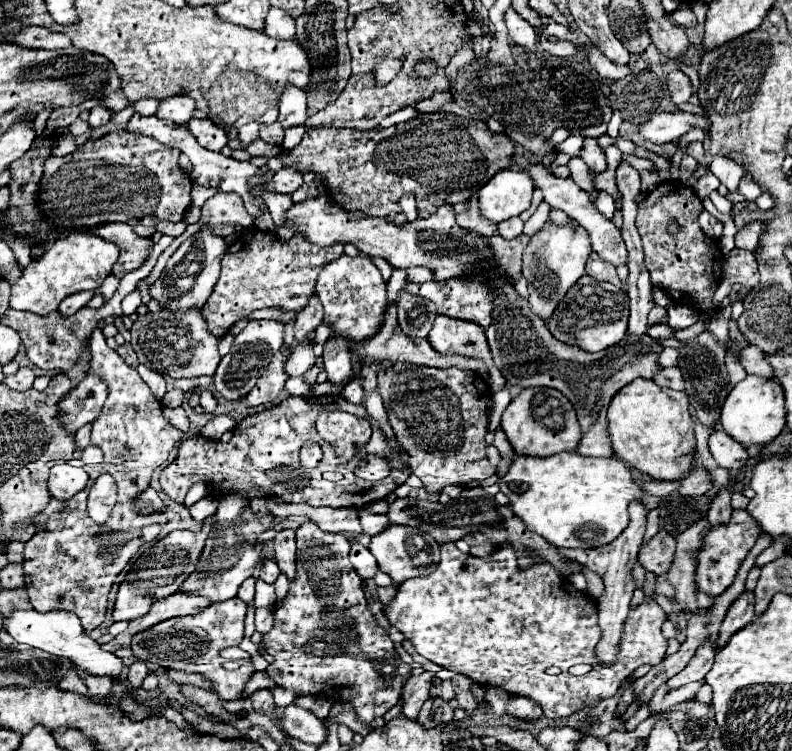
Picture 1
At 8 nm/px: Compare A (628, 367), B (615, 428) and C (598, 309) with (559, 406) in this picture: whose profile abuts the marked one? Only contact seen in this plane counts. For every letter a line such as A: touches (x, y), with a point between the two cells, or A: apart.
A: touches (569, 401)
B: apart
C: apart

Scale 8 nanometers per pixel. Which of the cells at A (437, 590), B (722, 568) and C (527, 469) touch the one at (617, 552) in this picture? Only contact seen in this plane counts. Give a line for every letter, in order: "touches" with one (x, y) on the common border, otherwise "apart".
A: touches (600, 637)
B: apart
C: touches (619, 534)

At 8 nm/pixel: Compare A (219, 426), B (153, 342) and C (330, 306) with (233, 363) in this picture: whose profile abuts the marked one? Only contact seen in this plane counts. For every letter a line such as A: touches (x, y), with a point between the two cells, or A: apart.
A: apart
B: touches (217, 366)
C: apart

